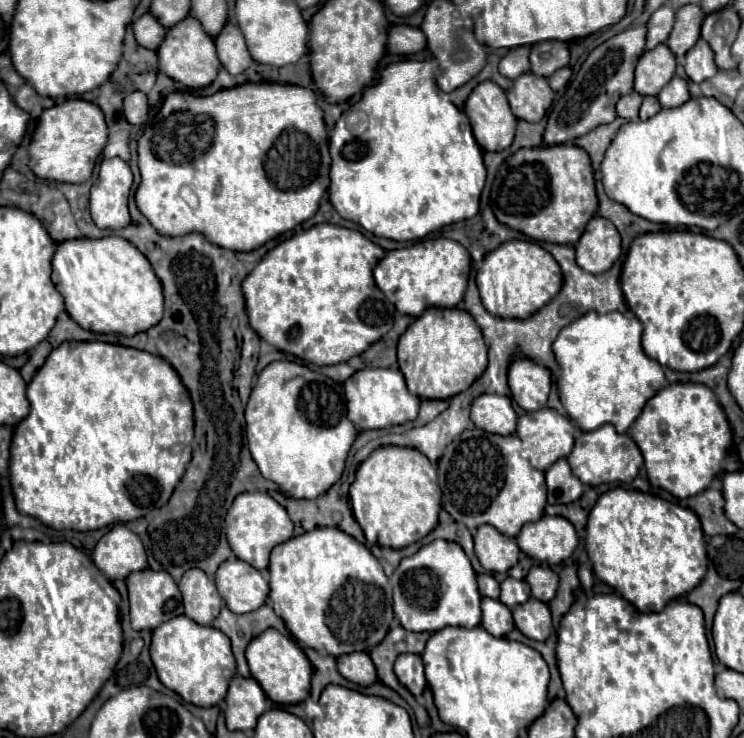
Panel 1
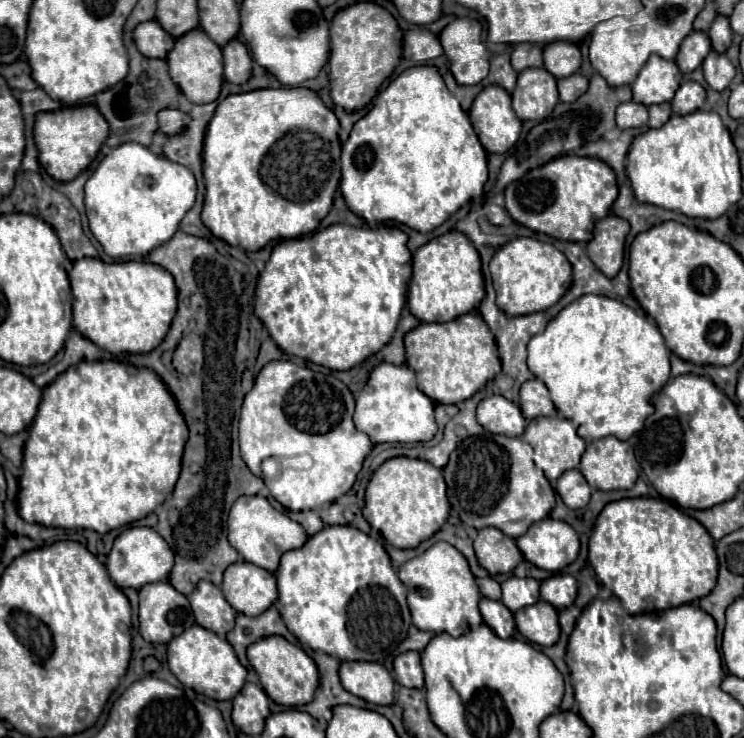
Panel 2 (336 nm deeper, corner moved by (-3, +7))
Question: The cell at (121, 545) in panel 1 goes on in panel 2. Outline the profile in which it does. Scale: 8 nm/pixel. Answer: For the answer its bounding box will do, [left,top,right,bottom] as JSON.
[108,527,174,589]

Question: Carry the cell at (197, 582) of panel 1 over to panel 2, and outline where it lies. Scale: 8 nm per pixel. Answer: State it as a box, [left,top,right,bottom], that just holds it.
[188,581,236,637]

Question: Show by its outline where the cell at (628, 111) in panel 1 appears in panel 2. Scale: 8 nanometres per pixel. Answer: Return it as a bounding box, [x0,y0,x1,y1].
[616,103,648,129]

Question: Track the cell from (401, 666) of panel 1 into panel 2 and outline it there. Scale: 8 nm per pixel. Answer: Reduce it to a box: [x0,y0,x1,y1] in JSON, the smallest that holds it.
[394,651,424,687]

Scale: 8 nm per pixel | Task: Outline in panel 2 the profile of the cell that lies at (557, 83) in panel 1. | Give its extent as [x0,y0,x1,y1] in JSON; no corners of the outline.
[558,73,588,103]

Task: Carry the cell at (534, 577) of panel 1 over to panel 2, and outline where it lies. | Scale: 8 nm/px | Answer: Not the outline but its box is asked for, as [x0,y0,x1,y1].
[540,575,578,609]

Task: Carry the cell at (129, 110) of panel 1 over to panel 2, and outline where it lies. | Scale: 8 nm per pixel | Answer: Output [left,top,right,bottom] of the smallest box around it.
[158,109,190,135]

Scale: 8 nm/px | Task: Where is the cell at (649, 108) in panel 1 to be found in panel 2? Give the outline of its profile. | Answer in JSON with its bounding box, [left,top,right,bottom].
[648,103,672,127]

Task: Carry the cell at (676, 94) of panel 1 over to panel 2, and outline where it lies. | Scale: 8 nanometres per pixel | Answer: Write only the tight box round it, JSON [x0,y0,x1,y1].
[670,81,706,115]

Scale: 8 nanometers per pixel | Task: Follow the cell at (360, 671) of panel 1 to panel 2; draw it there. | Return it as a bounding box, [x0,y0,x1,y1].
[340,661,394,703]

